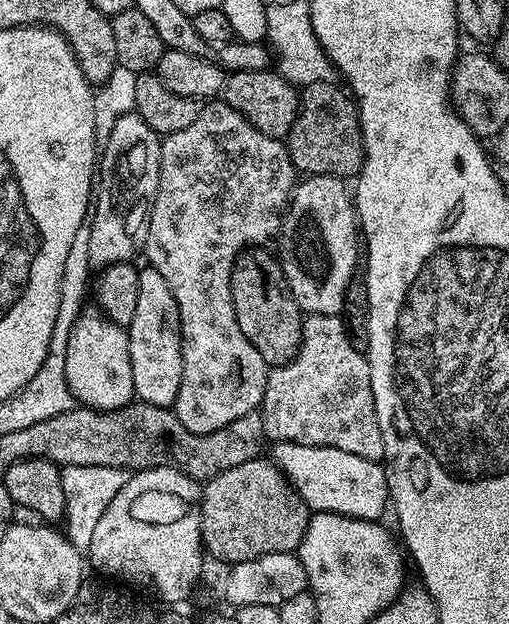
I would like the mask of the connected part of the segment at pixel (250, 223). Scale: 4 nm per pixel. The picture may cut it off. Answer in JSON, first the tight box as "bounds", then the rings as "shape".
{"bounds":[142,100,298,433],"shape":[[[223,100],[209,101],[194,124],[161,141],[160,183],[142,254],[148,257],[147,265],[162,272],[162,280],[170,284],[170,292],[174,292],[178,304],[182,384],[174,413],[182,428],[190,432],[210,433],[226,428],[232,421],[255,411],[264,400],[270,367],[258,356],[258,348],[242,336],[242,328],[238,328],[230,296],[230,276],[241,250],[253,244],[268,244],[277,237],[282,211],[297,181],[298,171],[288,158],[285,143],[279,137],[255,130]]]}

